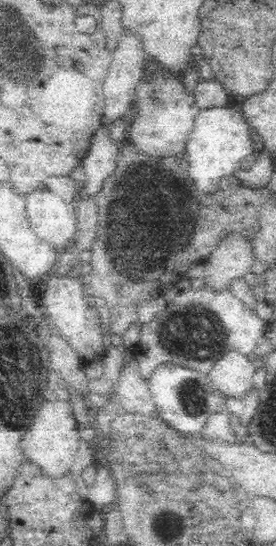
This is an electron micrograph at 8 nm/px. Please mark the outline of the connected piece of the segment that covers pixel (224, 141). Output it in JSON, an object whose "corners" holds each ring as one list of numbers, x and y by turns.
{"corners":[[202,106,198,108,191,132,186,140,189,155,190,175,195,178,195,186,209,192,215,187,219,174,233,173,240,168,240,161,256,152,253,142,254,131,243,111,231,106]]}

